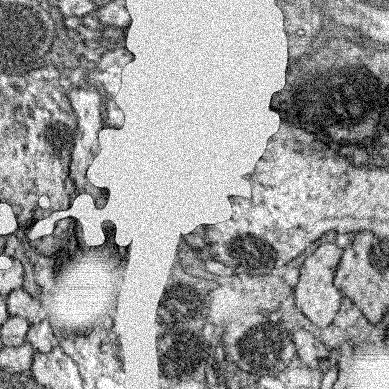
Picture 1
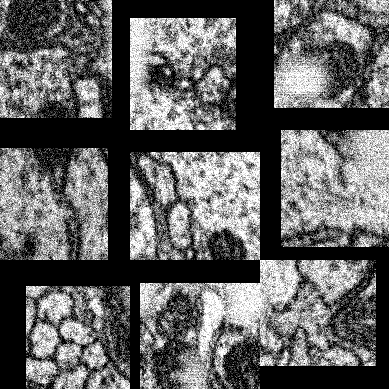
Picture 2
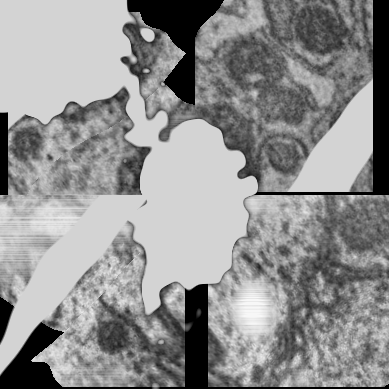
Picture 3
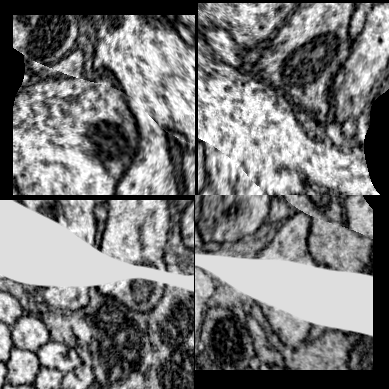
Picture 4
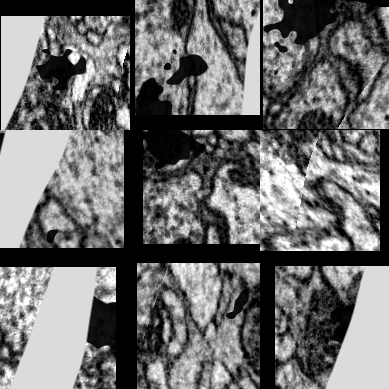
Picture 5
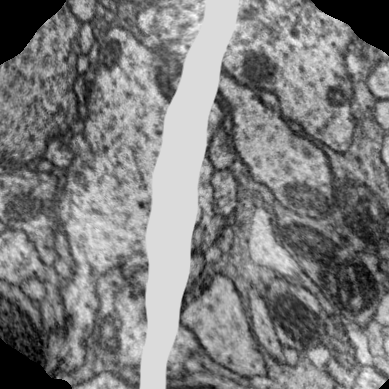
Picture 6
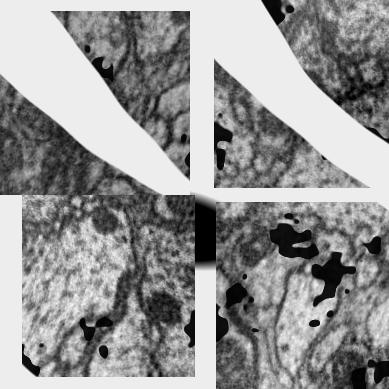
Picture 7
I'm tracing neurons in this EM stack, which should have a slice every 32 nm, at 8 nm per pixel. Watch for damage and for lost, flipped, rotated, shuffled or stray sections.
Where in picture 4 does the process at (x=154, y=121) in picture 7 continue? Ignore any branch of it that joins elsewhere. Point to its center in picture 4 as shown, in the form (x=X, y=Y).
(x=79, y=380)

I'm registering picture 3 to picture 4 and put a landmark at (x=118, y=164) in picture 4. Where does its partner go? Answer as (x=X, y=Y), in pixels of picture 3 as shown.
(x=108, y=316)

